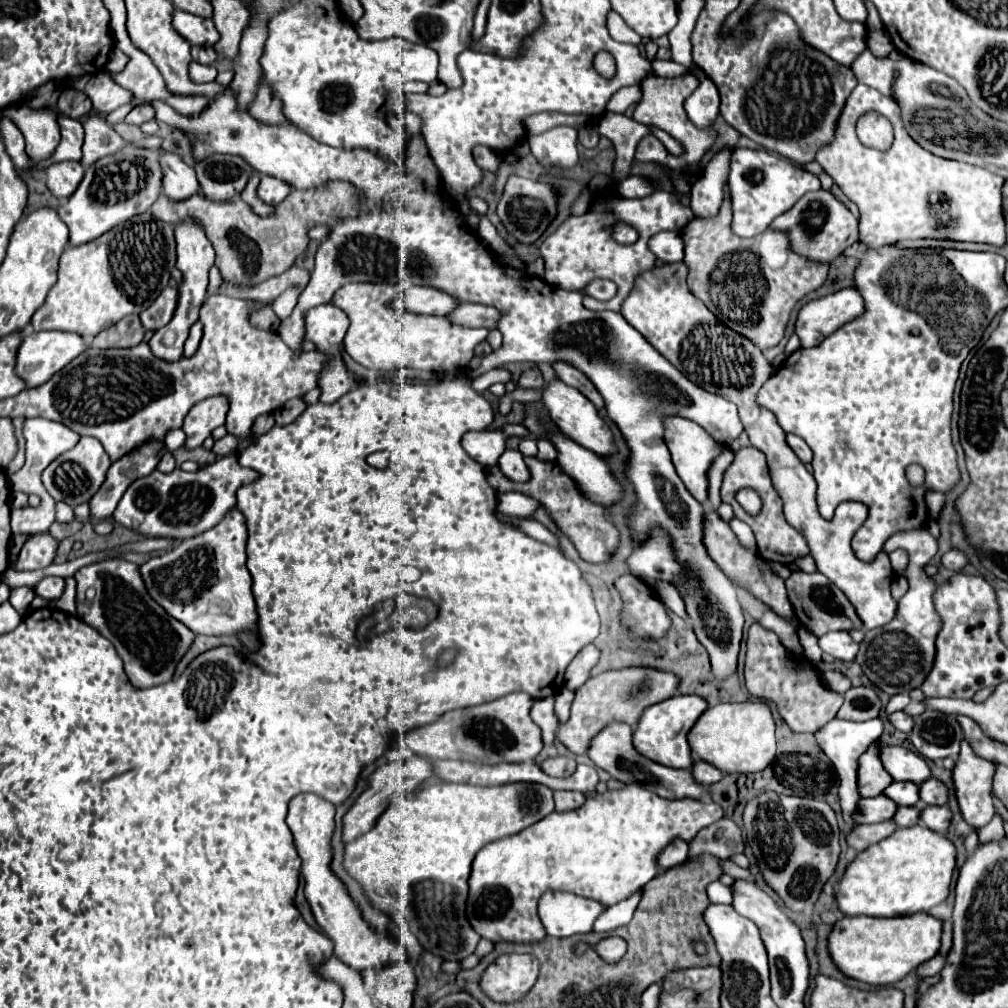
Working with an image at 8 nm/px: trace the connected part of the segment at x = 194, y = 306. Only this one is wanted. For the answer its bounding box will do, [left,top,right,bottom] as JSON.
[148,219,214,363]

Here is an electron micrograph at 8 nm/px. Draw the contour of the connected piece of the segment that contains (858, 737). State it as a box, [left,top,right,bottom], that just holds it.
[814,719,882,827]

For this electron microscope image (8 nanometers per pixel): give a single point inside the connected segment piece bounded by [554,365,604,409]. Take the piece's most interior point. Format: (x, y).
(573, 377)

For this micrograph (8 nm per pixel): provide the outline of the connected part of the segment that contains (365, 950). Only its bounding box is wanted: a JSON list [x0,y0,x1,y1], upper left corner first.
[286,793,406,971]

